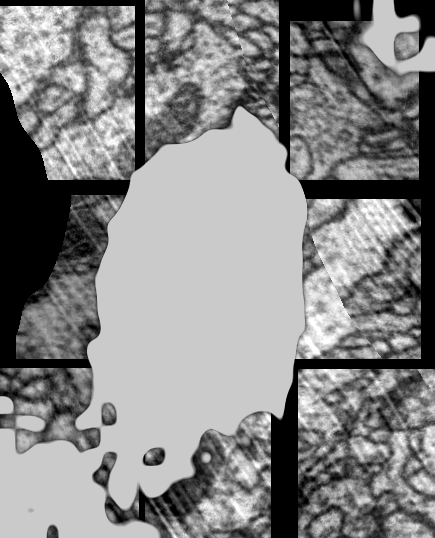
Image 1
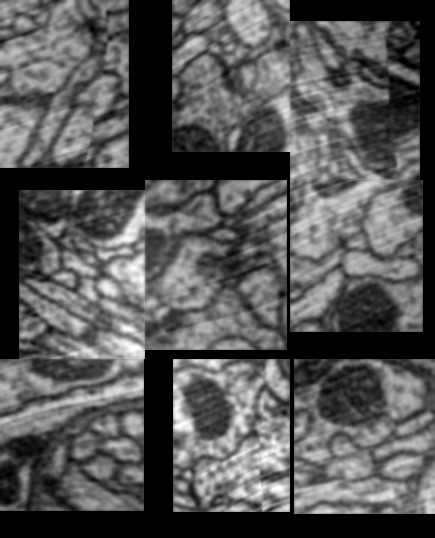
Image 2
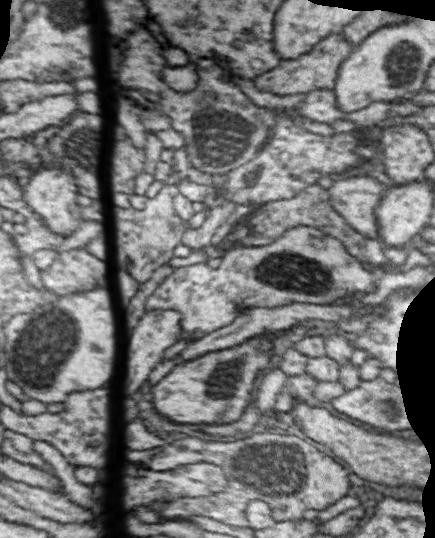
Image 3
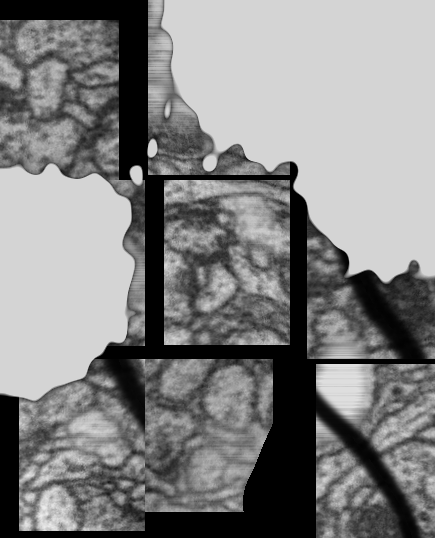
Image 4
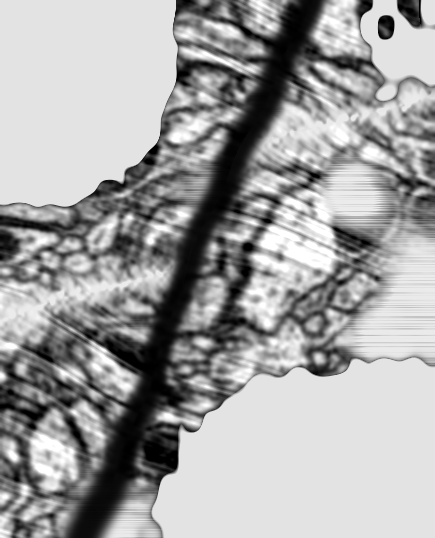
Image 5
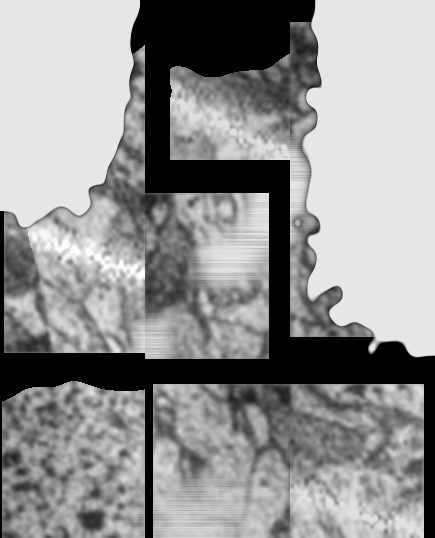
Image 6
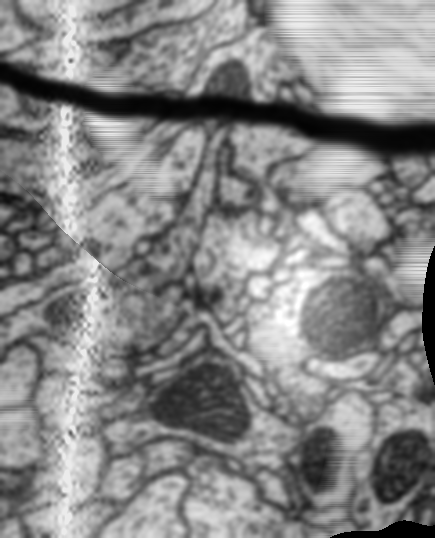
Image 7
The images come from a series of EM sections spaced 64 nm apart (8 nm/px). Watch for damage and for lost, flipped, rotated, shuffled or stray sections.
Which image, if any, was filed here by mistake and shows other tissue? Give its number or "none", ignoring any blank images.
6

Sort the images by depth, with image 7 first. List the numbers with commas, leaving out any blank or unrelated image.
7, 2, 3, 5, 4, 1

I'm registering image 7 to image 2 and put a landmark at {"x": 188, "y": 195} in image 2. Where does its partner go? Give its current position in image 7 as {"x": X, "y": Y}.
{"x": 139, "y": 454}

